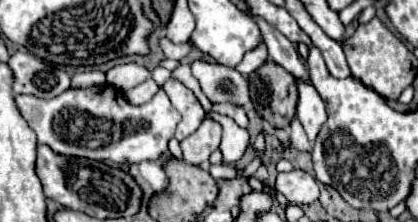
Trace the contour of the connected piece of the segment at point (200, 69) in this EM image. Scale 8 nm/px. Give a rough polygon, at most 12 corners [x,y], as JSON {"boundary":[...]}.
{"boundary":[[194,60],[192,76],[212,104],[250,104],[234,68]]}

